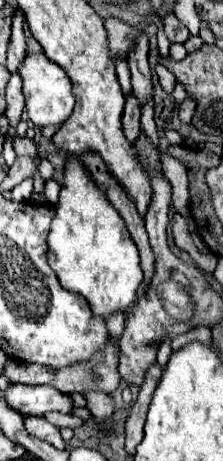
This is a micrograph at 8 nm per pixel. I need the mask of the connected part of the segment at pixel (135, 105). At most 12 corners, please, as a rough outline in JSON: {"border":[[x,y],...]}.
{"border":[[126,95],[122,125],[128,141],[140,135],[140,103]]}

